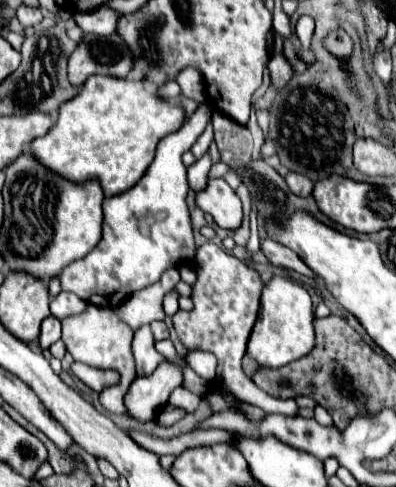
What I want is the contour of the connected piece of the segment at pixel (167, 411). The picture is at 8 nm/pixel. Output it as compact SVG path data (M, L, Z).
M166 406L162 412L158 412L156 422L158 422L158 424L162 424L162 426L172 426L174 422L178 422L178 420L180 420L180 418L184 418L184 416L186 416L186 410Z

